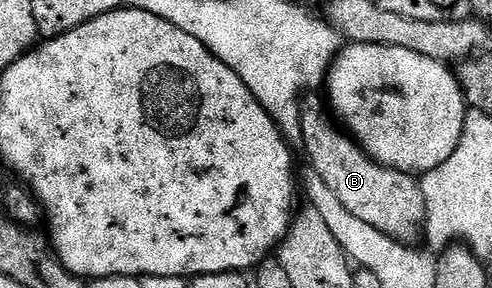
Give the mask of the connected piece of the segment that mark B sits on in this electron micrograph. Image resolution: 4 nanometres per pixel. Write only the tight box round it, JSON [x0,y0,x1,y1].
[300,99,426,243]

